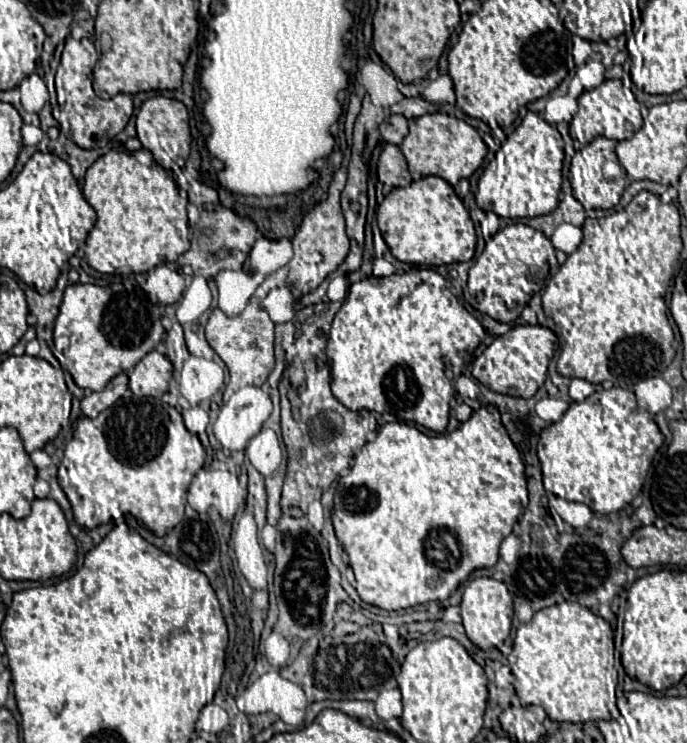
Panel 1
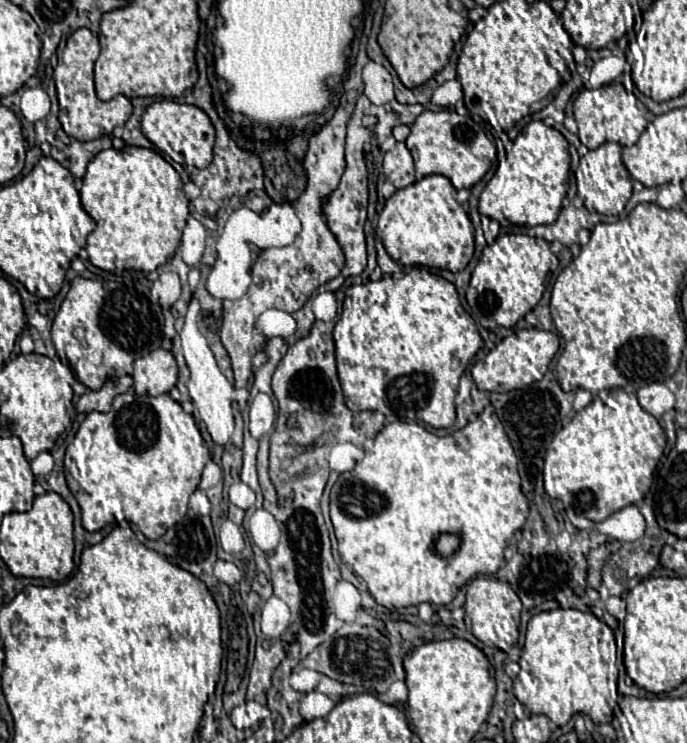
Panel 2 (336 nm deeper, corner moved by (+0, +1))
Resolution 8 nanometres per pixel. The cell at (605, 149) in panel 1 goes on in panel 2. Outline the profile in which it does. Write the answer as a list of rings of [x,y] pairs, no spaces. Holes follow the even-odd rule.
[[[603,143],[601,147],[589,151],[580,158],[575,170],[577,195],[584,201],[588,211],[596,211],[605,215],[619,215],[625,209],[625,203],[631,197],[631,175],[621,161],[621,145],[619,143]]]

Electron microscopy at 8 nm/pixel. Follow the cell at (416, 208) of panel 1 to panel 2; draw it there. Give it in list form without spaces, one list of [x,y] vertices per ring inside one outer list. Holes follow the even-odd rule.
[[[441,175],[423,177],[421,181],[395,191],[393,197],[387,199],[376,227],[376,236],[387,253],[403,265],[463,271],[473,257],[473,223],[455,201],[455,193],[449,179]]]

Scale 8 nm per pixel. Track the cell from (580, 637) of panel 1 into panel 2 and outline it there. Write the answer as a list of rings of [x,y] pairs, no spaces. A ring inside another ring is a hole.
[[[555,609],[537,613],[527,625],[525,647],[519,659],[521,671],[513,680],[513,693],[531,713],[543,713],[559,727],[565,725],[575,713],[589,715],[595,725],[609,723],[614,717],[613,709],[618,704],[616,654],[614,632],[593,613],[583,613],[579,609]]]

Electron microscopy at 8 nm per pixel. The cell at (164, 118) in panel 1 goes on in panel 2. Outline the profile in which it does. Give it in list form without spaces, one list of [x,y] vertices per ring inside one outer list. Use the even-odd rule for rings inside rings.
[[[169,99],[155,101],[147,107],[147,113],[143,115],[141,121],[143,135],[167,157],[173,161],[193,167],[207,167],[213,159],[213,143],[215,143],[215,129],[209,121],[209,117],[195,105],[185,105],[185,103],[175,103]]]

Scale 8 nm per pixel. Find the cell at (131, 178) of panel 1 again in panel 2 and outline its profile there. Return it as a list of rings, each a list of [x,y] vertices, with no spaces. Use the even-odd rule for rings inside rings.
[[[125,145],[121,151],[105,149],[89,165],[81,187],[83,209],[95,219],[97,227],[87,237],[89,261],[105,271],[115,269],[135,269],[135,271],[155,271],[173,259],[179,243],[181,231],[189,217],[189,201],[183,193],[183,183],[179,173],[153,149]]]

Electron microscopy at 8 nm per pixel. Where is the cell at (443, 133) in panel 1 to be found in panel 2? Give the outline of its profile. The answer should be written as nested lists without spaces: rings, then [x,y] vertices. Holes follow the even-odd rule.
[[[449,109],[423,111],[411,125],[411,133],[405,143],[414,159],[417,180],[439,173],[445,175],[455,189],[473,187],[495,161],[495,145],[485,137],[483,129],[473,119],[459,117]]]

